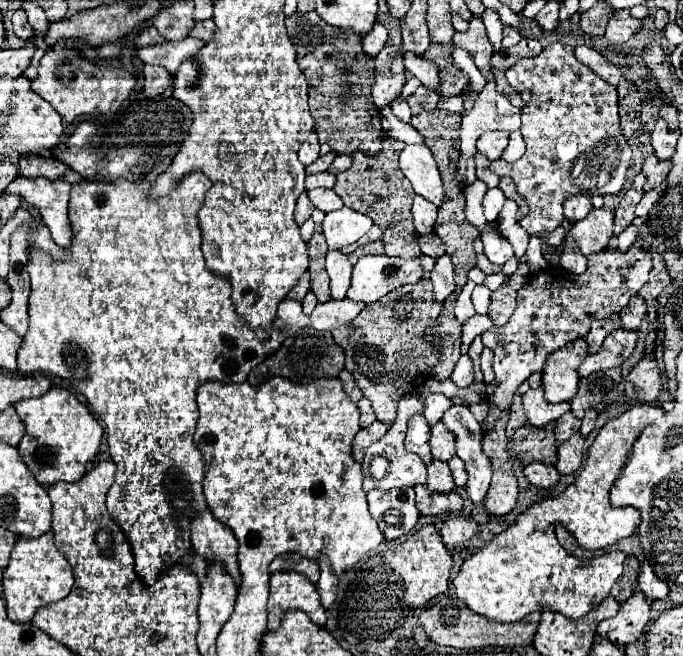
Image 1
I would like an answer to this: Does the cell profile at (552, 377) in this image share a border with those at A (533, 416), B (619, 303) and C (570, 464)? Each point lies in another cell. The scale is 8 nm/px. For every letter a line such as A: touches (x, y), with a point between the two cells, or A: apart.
A: touches (548, 400)
B: touches (559, 348)
C: apart

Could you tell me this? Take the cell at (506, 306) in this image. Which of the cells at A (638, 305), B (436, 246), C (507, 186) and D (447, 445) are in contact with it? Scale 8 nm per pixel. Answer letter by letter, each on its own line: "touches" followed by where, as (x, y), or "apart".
A: apart
B: apart
C: apart
D: apart

